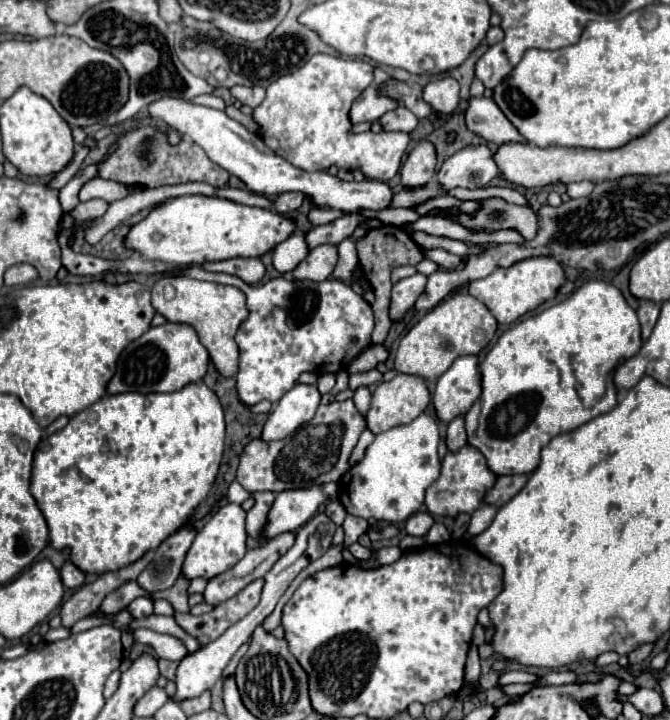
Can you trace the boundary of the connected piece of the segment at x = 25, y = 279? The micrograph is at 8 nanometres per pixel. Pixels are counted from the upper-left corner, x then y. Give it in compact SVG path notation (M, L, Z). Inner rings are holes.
M27 263L15 265L5 273L5 285L25 285L33 279L37 279L37 271L35 271L35 267L31 267Z

